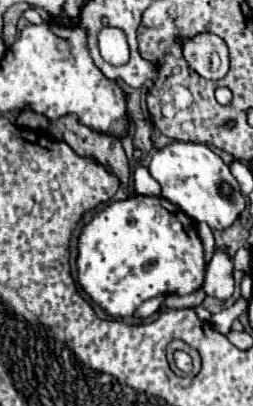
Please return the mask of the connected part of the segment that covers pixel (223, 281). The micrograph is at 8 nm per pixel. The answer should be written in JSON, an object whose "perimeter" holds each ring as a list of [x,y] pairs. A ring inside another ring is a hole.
{"perimeter":[[[225,248],[215,250],[213,260],[207,264],[203,290],[209,296],[215,296],[219,300],[229,300],[233,294],[233,264]]]}

